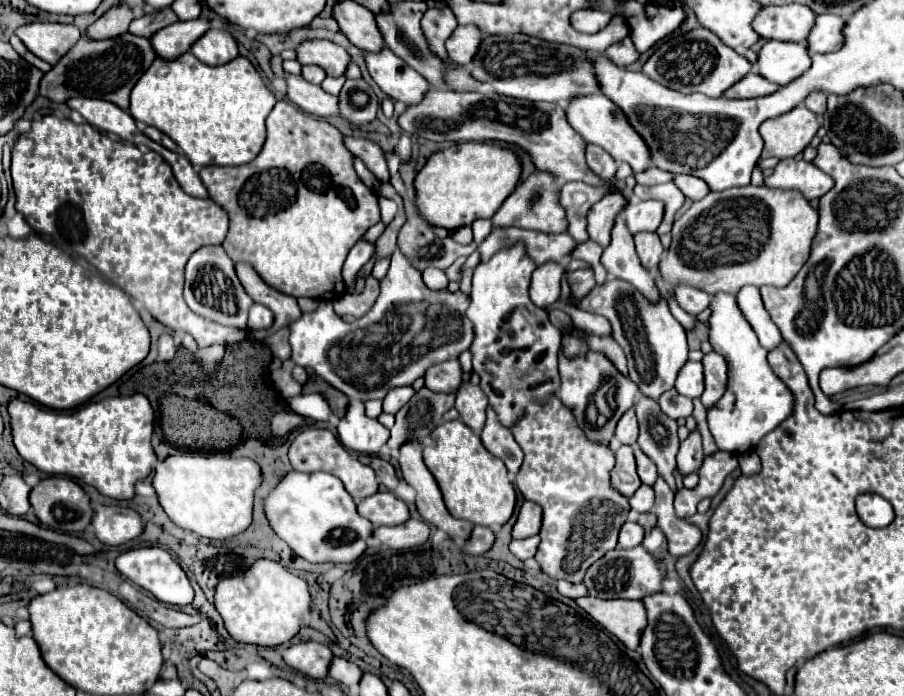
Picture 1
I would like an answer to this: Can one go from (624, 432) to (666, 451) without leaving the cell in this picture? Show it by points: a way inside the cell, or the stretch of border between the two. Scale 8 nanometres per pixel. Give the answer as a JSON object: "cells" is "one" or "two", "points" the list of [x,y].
{"cells":"two","points":[[634,406],[637,421],[639,422],[639,438],[637,441],[637,445]]}

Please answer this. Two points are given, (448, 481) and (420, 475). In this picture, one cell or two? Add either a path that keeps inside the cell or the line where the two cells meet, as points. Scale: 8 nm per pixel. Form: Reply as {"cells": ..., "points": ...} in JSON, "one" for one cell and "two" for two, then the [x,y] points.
{"cells":"two","points":[[423,447],[424,464],[426,464],[432,476],[436,479],[448,512],[454,518],[467,520],[475,525]]}

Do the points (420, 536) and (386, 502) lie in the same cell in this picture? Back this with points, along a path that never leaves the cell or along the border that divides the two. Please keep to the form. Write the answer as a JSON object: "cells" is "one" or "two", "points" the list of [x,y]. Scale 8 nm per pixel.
{"cells":"two","points":[[374,528],[387,528],[390,526],[404,524],[404,522],[406,522],[407,519],[411,518]]}

